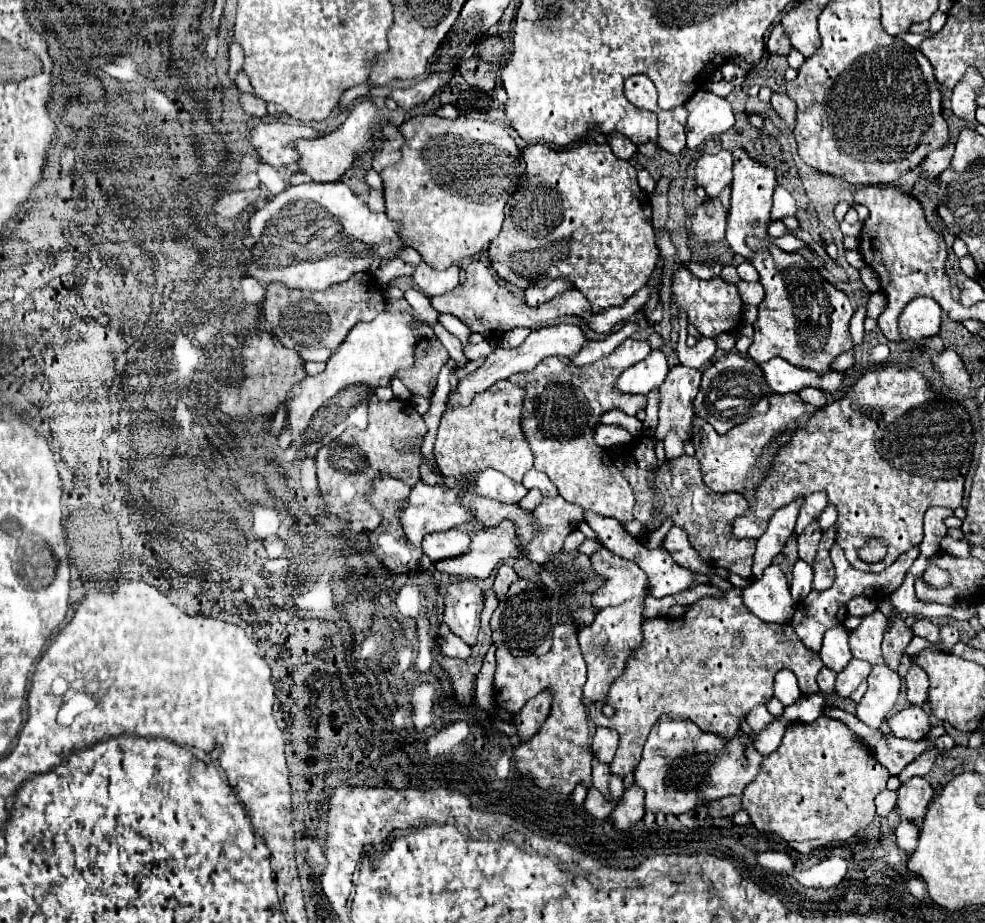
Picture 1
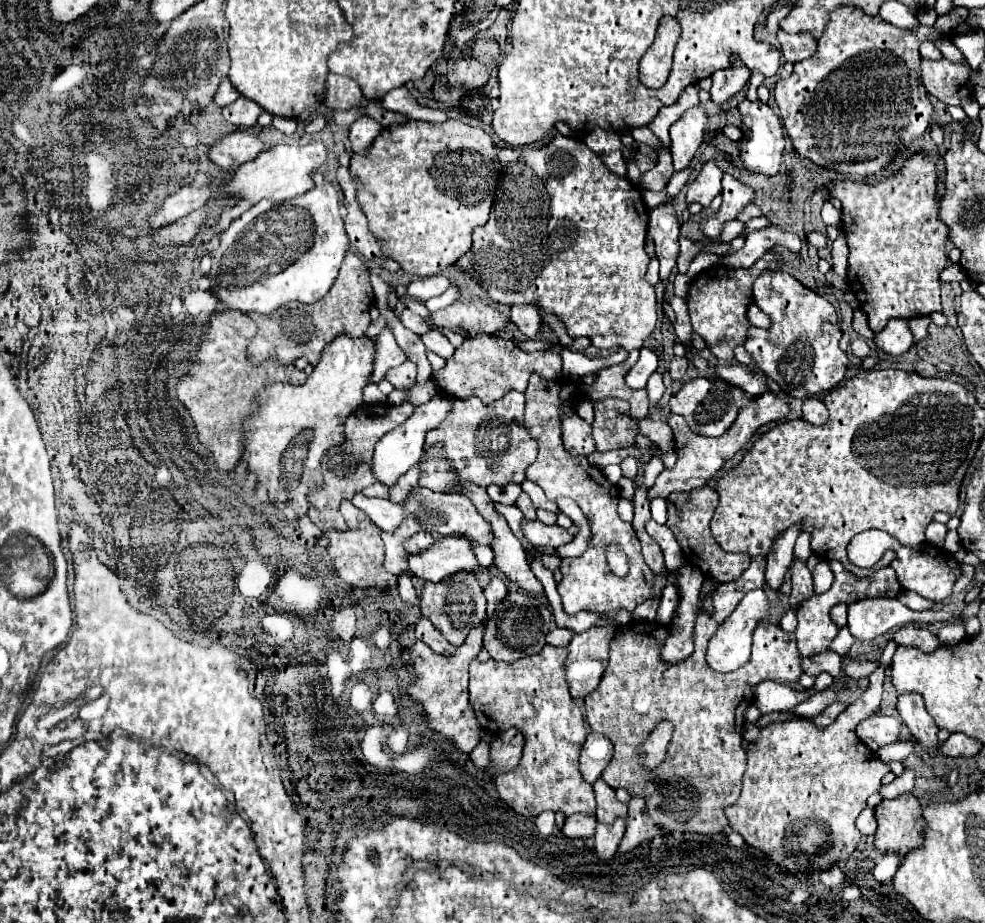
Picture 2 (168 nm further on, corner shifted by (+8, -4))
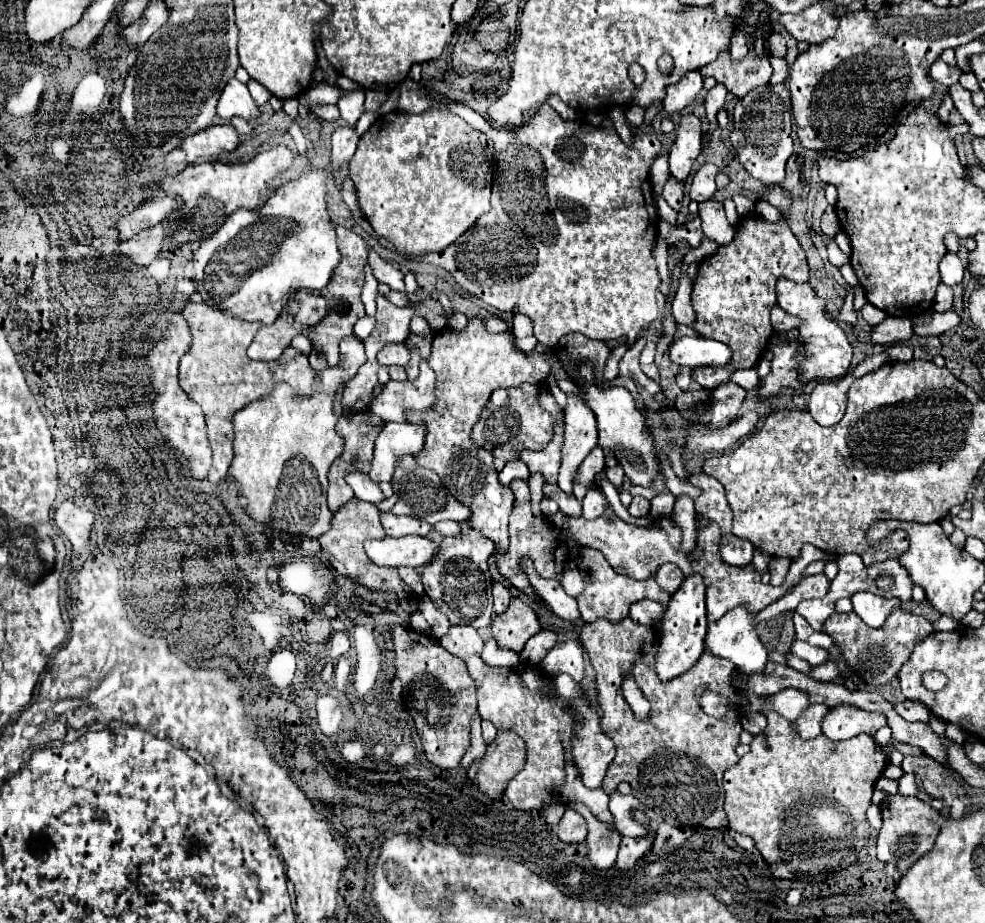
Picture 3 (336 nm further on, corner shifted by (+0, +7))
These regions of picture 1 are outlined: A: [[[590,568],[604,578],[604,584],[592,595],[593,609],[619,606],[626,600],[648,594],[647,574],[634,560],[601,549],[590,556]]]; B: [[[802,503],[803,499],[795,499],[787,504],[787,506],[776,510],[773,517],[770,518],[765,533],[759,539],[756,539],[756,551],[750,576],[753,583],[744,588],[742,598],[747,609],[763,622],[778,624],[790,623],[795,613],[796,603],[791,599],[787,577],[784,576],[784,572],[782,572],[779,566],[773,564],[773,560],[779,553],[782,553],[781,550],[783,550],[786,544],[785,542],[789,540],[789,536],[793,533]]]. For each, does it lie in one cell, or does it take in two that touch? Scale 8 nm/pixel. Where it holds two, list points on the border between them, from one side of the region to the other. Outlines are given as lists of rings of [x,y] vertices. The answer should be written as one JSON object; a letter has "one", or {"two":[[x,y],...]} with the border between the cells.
{"A":"one","B":{"two":[[772,562],[763,571],[762,575],[753,581]]}}

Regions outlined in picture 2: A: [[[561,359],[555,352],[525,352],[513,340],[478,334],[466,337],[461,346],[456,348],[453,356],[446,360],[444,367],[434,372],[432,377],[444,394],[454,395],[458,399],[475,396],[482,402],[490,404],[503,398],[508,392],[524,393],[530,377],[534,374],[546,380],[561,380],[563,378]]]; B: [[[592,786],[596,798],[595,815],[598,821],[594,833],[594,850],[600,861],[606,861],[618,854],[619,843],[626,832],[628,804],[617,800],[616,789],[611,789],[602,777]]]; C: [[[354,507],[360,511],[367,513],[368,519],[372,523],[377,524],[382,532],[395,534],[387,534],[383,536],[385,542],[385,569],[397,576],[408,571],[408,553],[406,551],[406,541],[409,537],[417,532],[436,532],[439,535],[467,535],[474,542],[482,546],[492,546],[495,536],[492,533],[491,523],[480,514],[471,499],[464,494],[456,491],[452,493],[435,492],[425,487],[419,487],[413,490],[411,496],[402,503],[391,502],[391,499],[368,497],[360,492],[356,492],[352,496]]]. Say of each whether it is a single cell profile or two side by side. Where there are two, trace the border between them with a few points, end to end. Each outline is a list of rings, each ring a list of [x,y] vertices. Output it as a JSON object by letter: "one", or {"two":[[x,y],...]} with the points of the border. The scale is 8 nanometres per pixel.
{"A":"one","B":{"two":[[625,819],[618,817],[611,823],[598,823]]},"C":{"two":[[402,502],[405,515],[398,528],[394,531]]}}

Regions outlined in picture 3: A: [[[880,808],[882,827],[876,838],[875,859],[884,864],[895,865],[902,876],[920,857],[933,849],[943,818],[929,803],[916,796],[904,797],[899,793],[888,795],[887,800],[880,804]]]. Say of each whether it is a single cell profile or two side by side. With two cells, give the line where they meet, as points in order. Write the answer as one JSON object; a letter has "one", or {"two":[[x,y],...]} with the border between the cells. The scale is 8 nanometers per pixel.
{"A":"one"}

